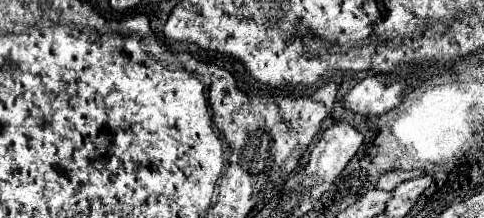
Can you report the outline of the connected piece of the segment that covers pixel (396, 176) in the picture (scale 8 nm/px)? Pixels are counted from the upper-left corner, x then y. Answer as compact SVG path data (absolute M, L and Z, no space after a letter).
M393 170L393 172L385 172L385 174L381 174L381 178L379 178L375 188L379 188L379 190L393 190L397 184L401 184L405 180L411 180L411 178L417 178L421 174L423 174L421 170L409 170L409 172Z

